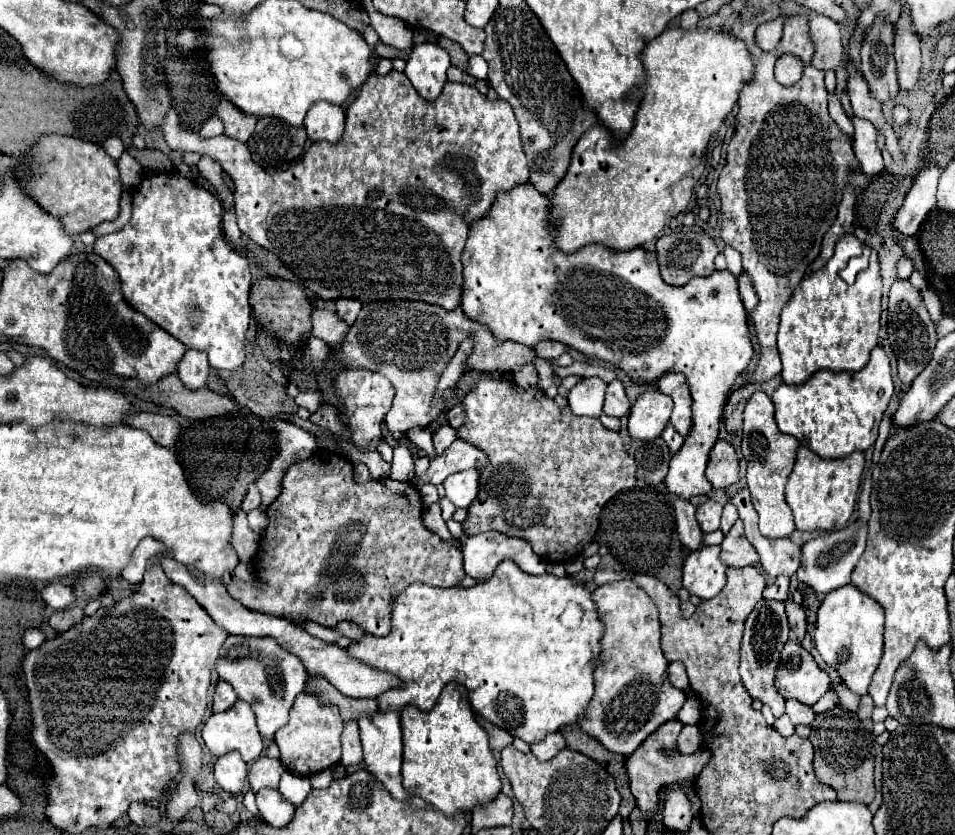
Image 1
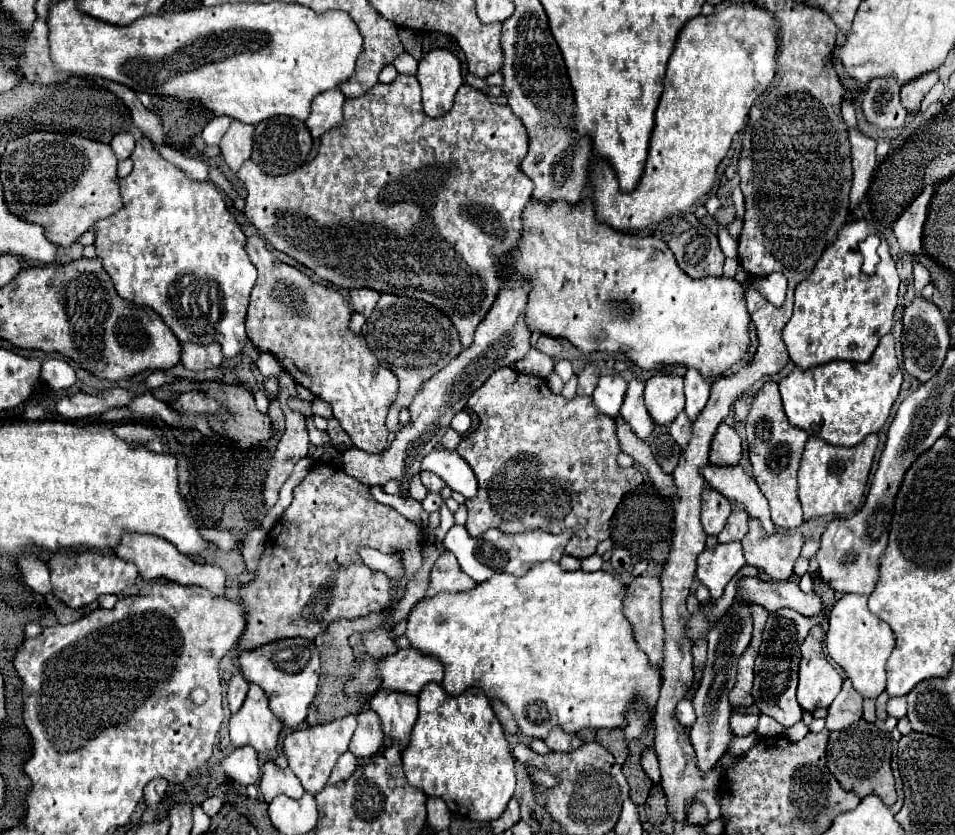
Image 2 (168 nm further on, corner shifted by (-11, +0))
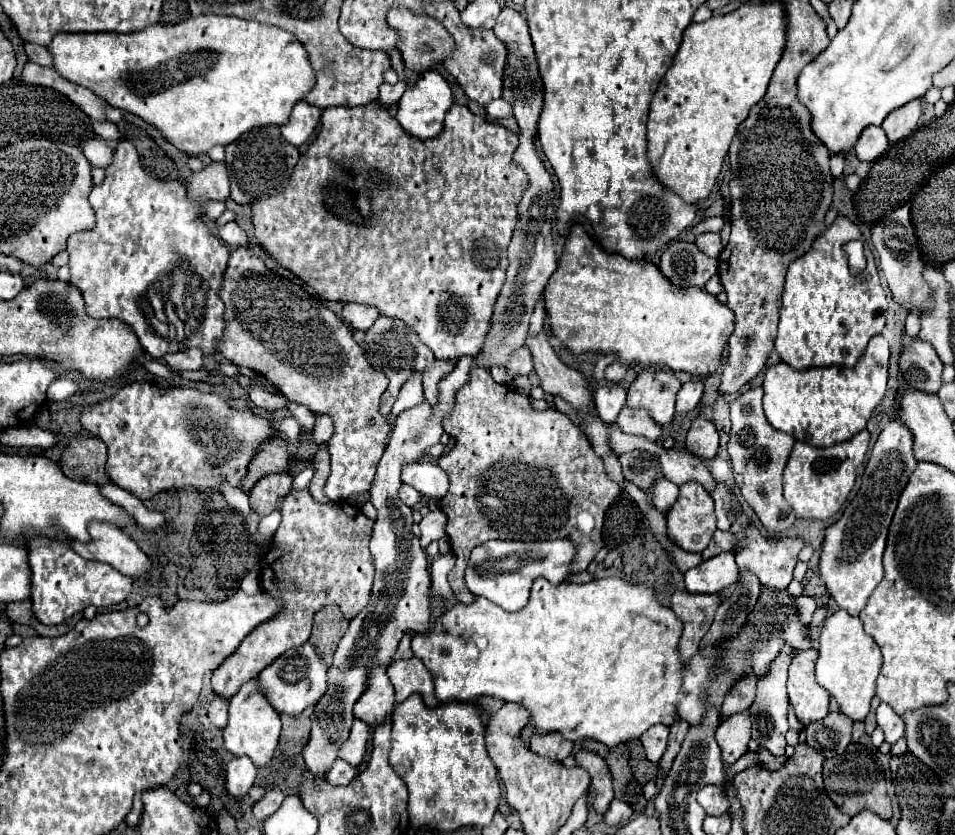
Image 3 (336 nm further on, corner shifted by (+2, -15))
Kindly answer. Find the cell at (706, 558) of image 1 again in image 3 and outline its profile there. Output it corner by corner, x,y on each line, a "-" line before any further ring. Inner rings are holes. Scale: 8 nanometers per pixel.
719,553
685,573
685,587
689,593
719,593
735,585
739,579
739,569
735,565
733,553

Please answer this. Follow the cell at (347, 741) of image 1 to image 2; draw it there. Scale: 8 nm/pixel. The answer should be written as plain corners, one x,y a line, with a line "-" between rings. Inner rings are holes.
364,708
358,714
358,726
350,742
350,752
356,758
372,758
382,748
382,744
384,744
384,732
378,714
372,708

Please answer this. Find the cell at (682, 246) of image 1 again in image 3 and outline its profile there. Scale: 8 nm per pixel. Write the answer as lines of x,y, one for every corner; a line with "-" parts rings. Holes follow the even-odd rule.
675,241
661,255
659,269
677,287
705,287
717,275
719,261
701,253
695,243

